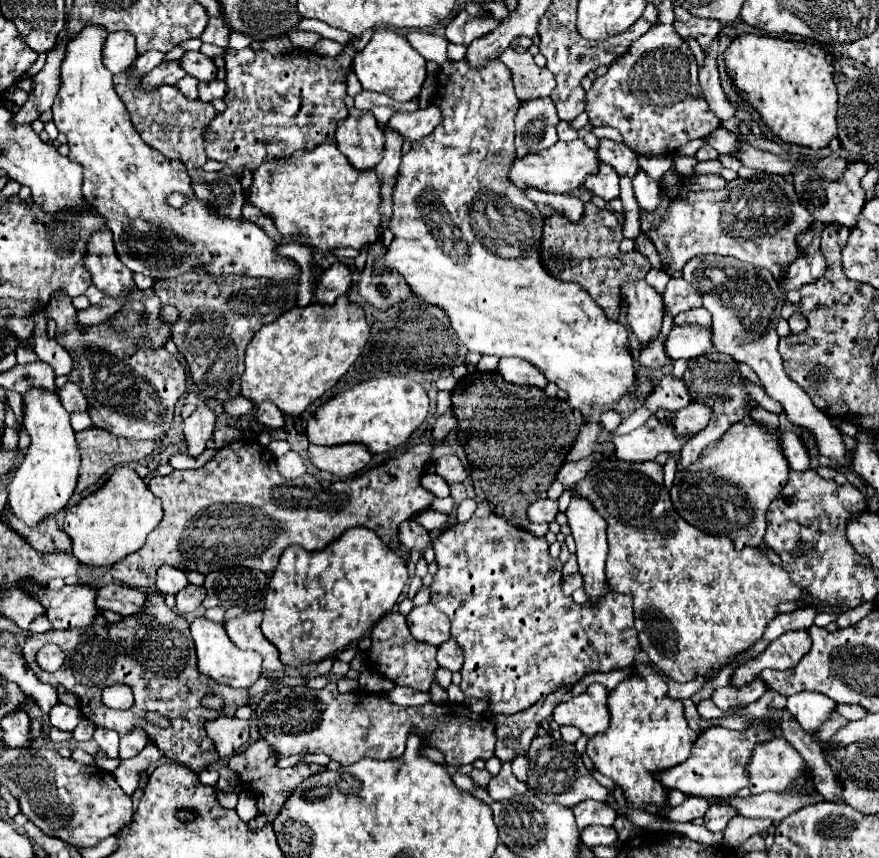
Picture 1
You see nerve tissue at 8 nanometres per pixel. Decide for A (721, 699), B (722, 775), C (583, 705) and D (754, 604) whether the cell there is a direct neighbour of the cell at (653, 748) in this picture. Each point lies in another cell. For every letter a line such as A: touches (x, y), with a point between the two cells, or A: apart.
A: apart
B: touches (673, 765)
C: touches (609, 716)
D: touches (657, 670)

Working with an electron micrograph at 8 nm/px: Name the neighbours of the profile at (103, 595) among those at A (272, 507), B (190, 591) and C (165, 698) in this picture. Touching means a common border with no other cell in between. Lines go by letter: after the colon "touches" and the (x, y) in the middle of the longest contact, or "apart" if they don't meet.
A: touches (131, 585)
B: apart
C: touches (144, 607)

